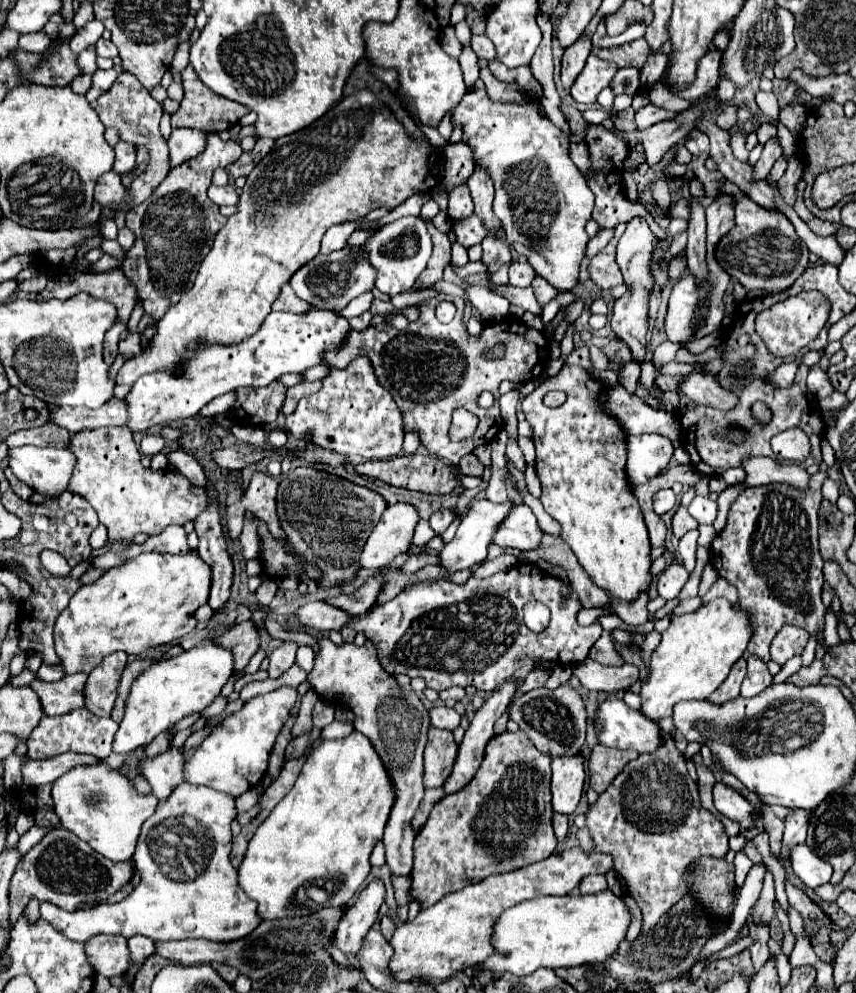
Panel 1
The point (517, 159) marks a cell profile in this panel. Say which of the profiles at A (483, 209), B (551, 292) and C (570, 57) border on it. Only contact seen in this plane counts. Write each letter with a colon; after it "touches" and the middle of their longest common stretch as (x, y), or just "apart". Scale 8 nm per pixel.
A: touches (493, 197)
B: touches (550, 282)
C: apart

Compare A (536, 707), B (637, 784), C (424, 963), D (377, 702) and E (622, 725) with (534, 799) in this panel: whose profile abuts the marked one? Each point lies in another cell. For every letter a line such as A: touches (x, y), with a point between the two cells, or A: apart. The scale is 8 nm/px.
A: touches (534, 744)
B: apart
C: touches (487, 877)
D: touches (412, 855)
E: apart

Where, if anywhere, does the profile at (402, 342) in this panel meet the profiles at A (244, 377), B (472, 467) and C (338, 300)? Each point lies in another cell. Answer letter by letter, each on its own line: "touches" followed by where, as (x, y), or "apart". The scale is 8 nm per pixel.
A: touches (338, 348)
B: touches (462, 456)
C: apart

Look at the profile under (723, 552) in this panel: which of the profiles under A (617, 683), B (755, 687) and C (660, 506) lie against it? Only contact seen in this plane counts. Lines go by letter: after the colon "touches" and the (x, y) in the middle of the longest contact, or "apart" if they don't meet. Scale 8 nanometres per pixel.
A: apart
B: touches (758, 657)
C: apart

